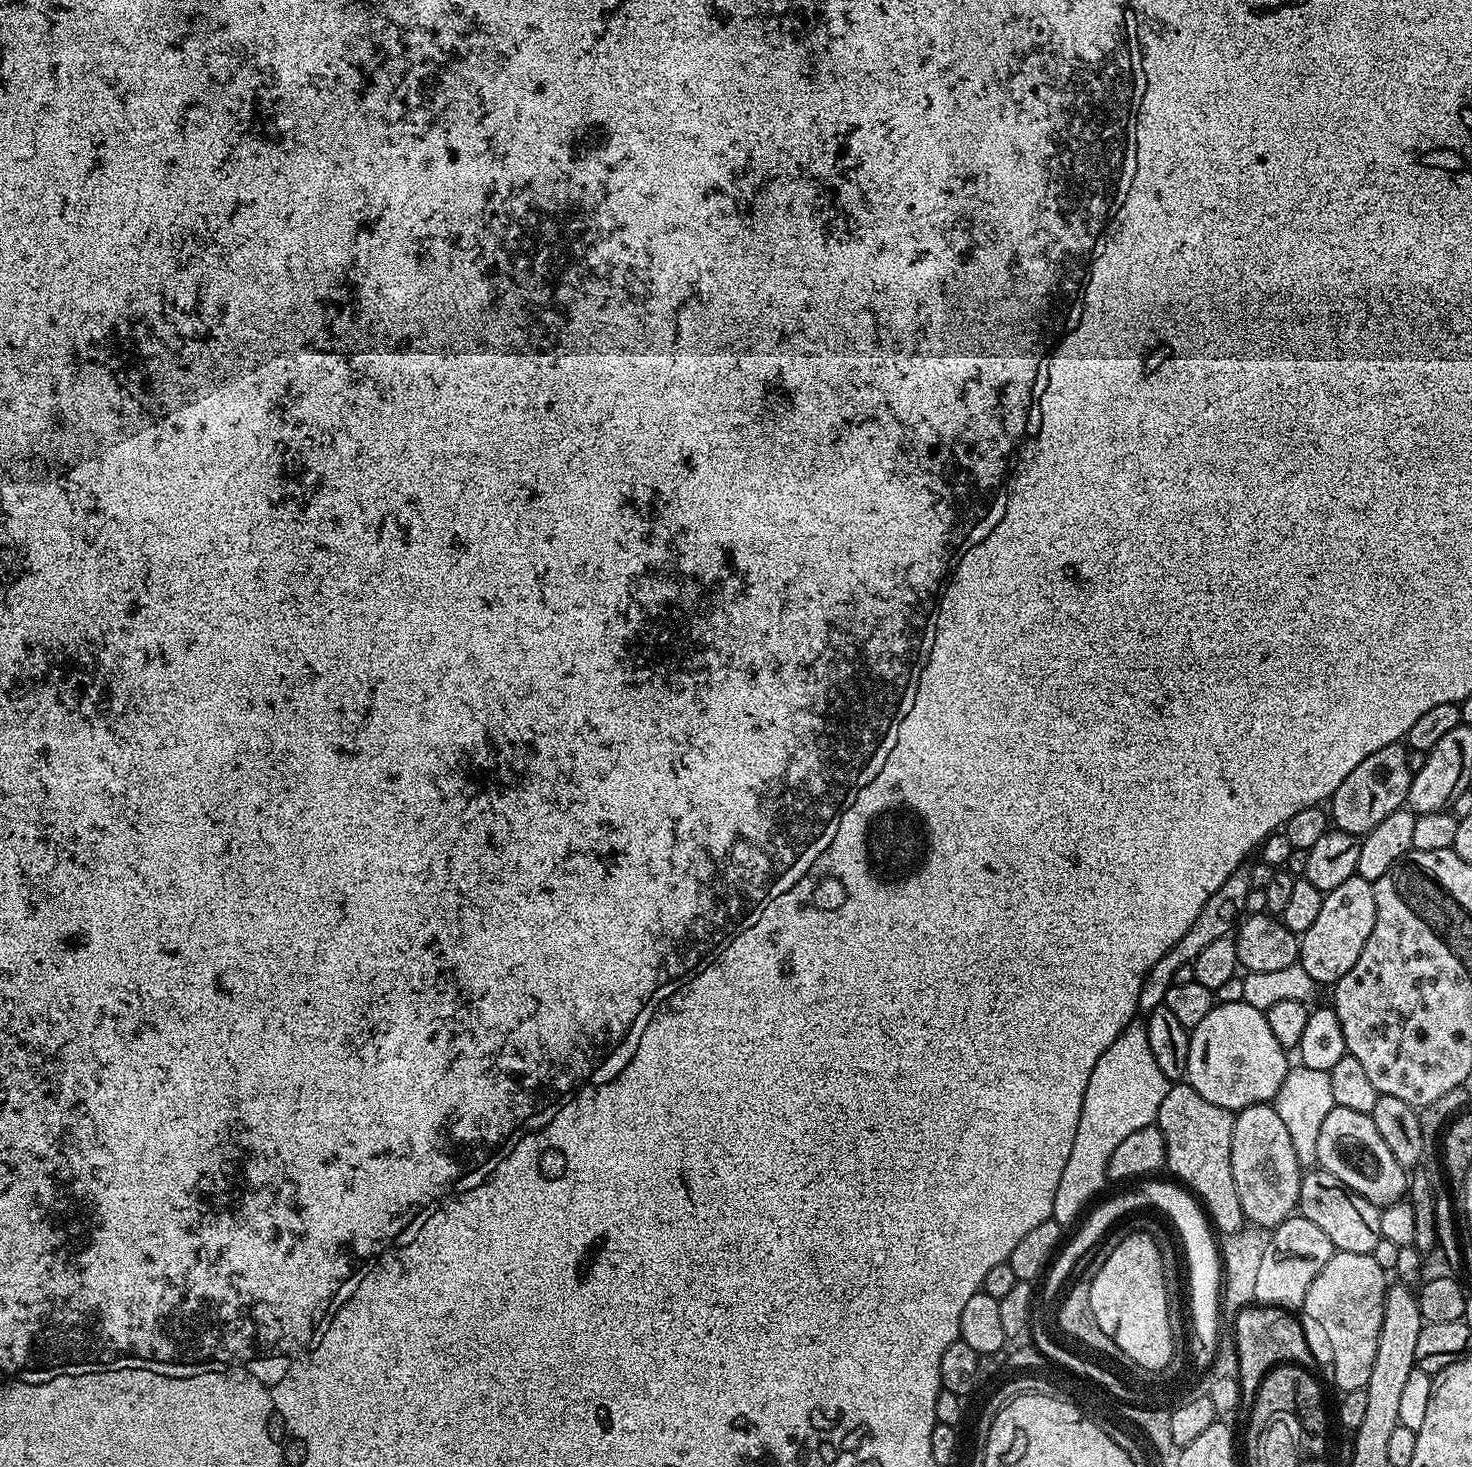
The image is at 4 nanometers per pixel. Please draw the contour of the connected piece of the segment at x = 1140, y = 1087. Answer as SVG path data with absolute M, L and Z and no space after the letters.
M1139 1022L1125 1026L1122 1034L1106 1046L1106 1054L1098 1058L1098 1066L1094 1066L1094 1074L1090 1074L1090 1082L1086 1082L1074 1146L1070 1158L1066 1158L1066 1170L1062 1170L1058 1190L1052 1199L1052 1219L1057 1224L1076 1224L1085 1209L1100 1196L1108 1180L1110 1154L1114 1154L1114 1149L1128 1135L1134 1134L1134 1130L1142 1130L1155 1121L1158 1106L1162 1106L1162 1098L1166 1098L1169 1087L1166 1074L1162 1074L1158 1062L1154 1062L1147 1027Z

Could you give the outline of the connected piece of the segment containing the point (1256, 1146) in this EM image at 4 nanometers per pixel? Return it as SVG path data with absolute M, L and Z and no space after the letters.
M1271 1103L1246 1106L1235 1117L1234 1138L1230 1138L1230 1166L1245 1221L1265 1230L1277 1228L1297 1211L1300 1203L1302 1165L1290 1142L1286 1122L1278 1118L1278 1110Z

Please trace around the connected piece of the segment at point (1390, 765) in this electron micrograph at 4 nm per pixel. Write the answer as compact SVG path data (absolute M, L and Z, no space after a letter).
M1400 742L1384 746L1370 754L1346 776L1345 781L1330 798L1330 816L1333 825L1341 832L1361 837L1378 826L1387 815L1407 803L1409 788L1414 775L1407 747Z

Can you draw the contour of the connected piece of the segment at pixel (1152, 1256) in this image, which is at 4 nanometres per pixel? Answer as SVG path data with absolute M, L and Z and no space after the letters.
M1129 1231L1112 1248L1104 1265L1089 1283L1090 1309L1094 1310L1098 1325L1112 1338L1121 1353L1131 1353L1151 1374L1167 1369L1173 1352L1171 1327L1167 1321L1167 1294L1163 1285L1164 1266L1158 1246L1145 1231Z

